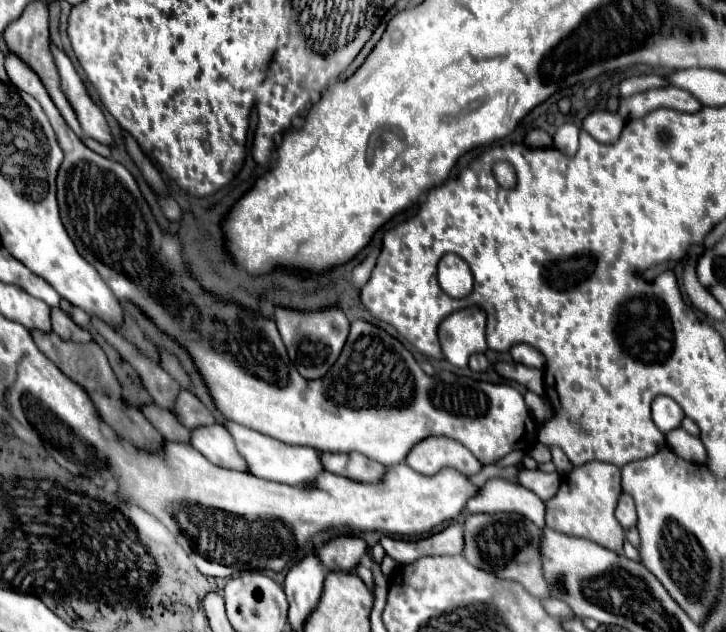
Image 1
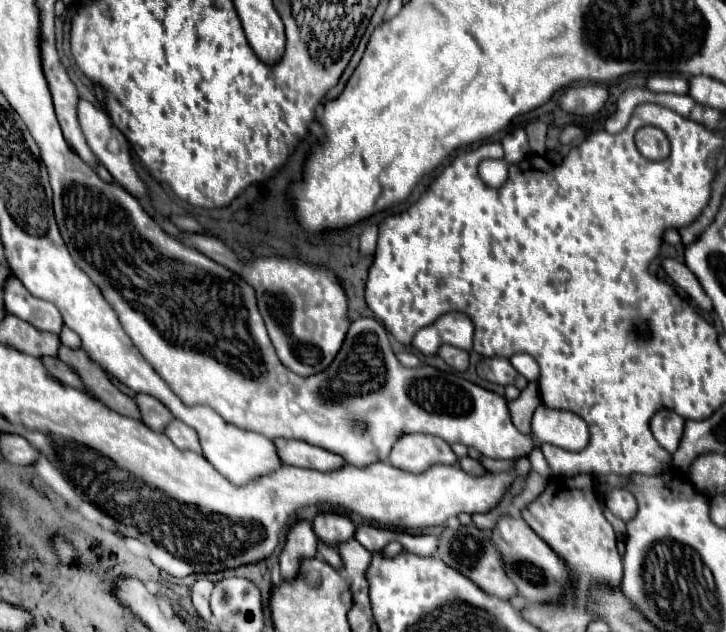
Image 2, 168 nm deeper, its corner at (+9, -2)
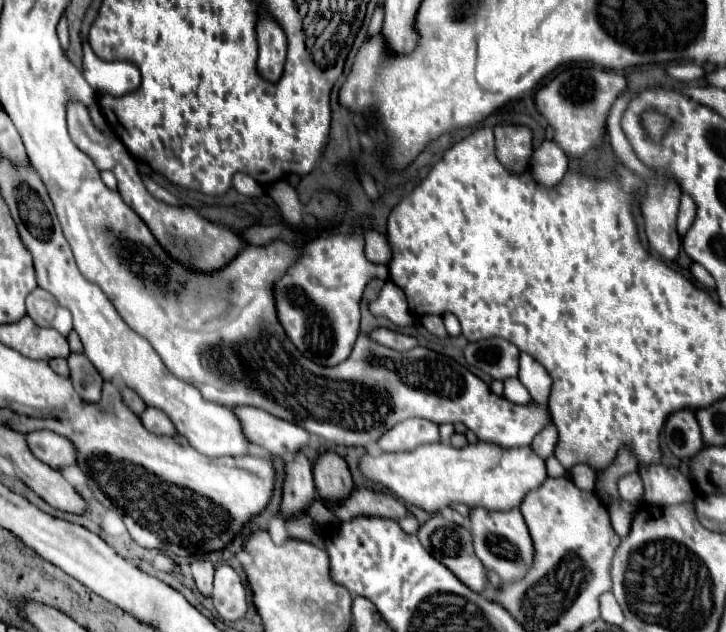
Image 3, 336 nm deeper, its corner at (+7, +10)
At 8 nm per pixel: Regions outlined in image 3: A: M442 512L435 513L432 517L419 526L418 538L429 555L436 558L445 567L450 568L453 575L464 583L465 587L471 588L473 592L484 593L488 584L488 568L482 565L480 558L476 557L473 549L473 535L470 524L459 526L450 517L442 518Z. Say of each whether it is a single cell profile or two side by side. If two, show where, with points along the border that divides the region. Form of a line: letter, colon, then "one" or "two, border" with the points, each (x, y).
A: one

